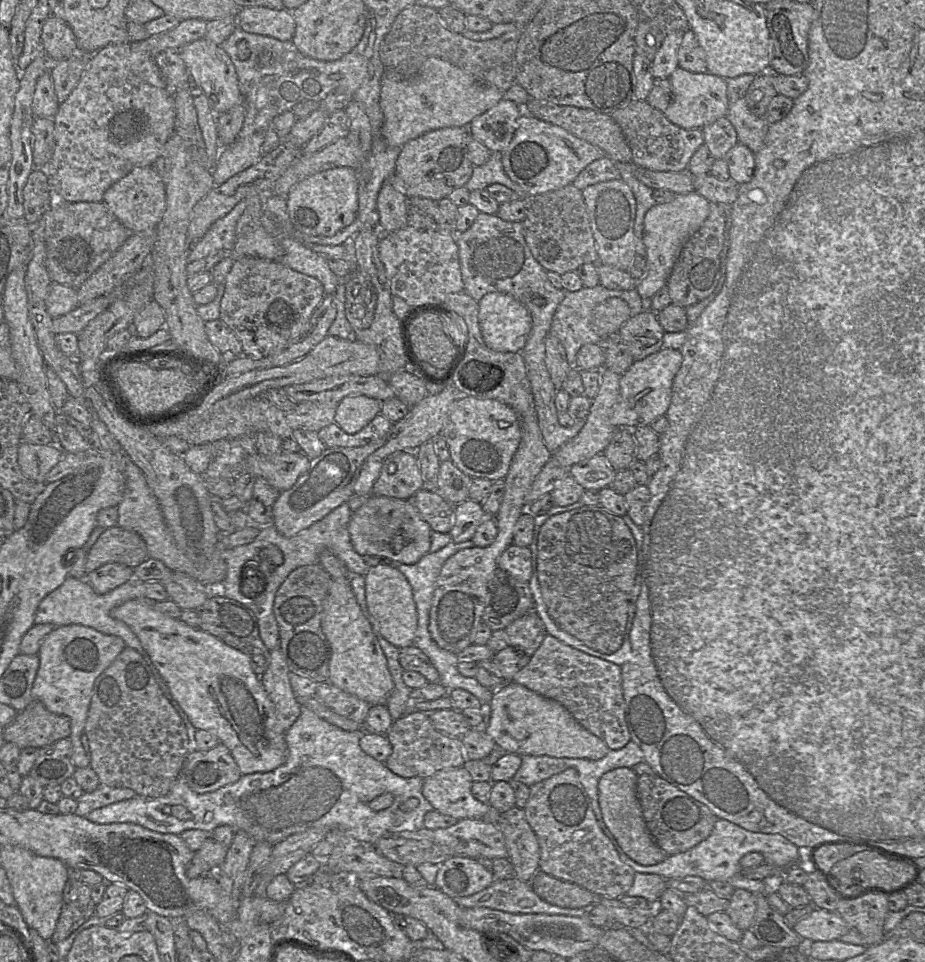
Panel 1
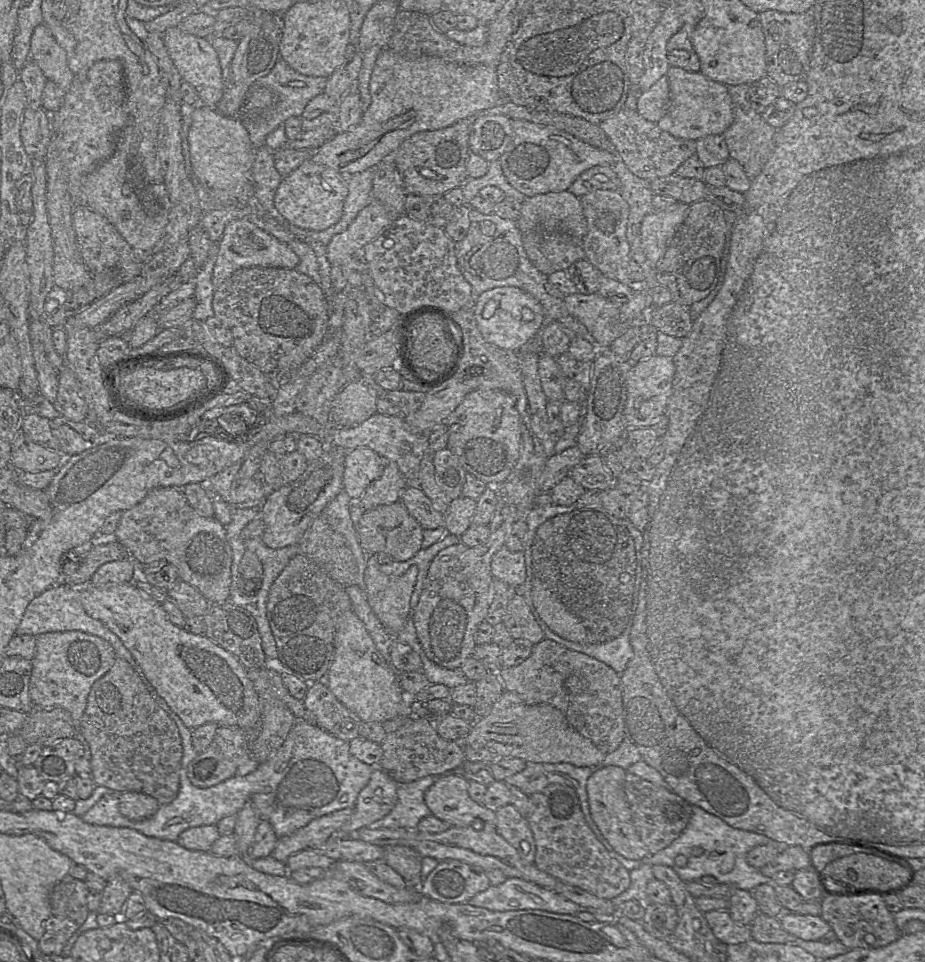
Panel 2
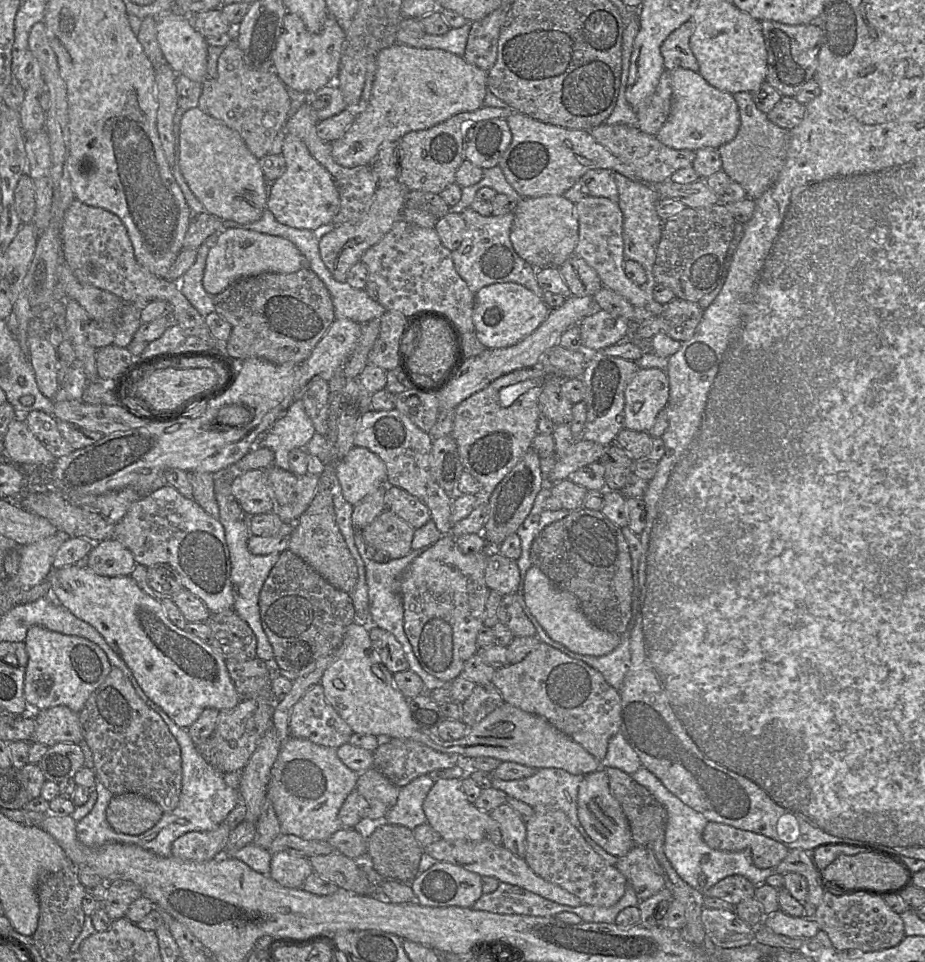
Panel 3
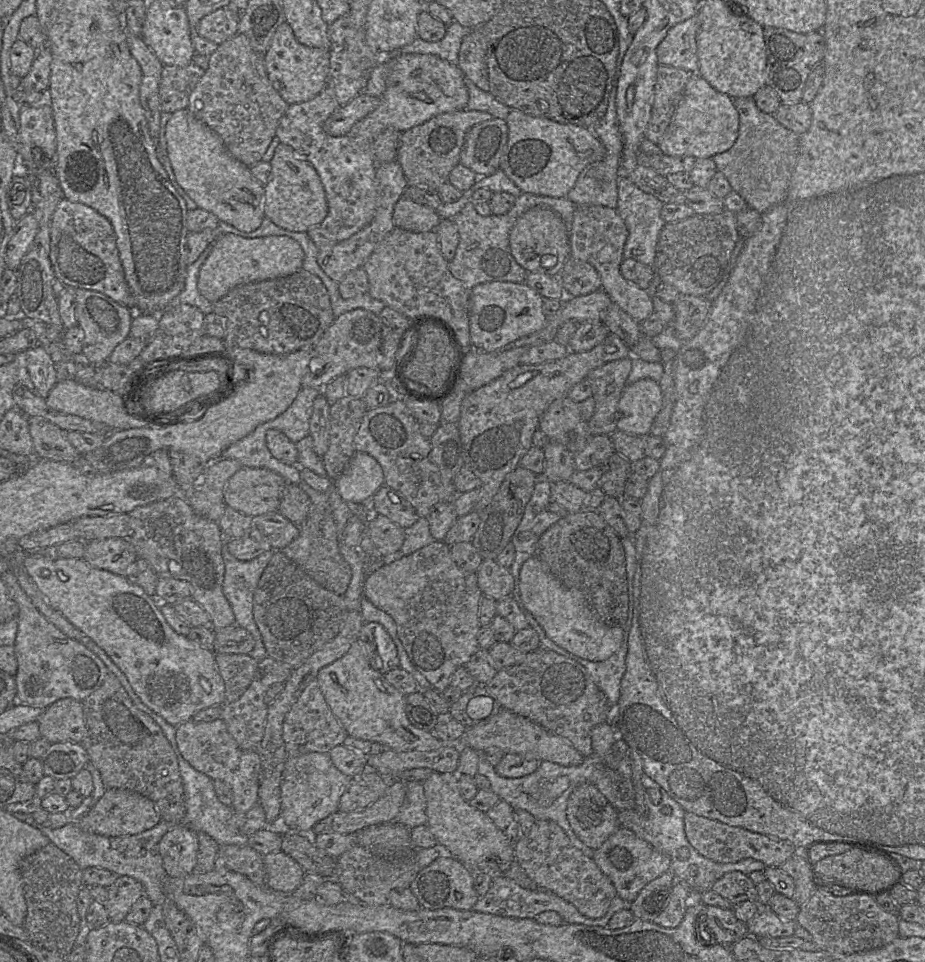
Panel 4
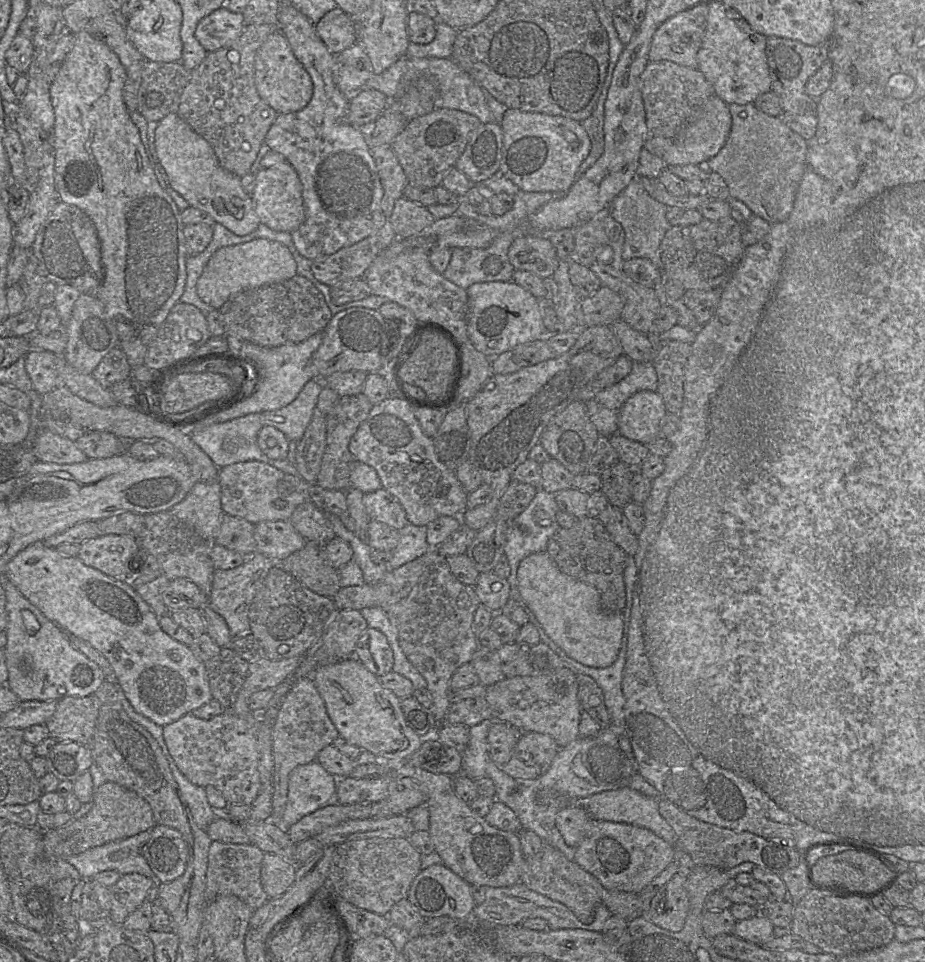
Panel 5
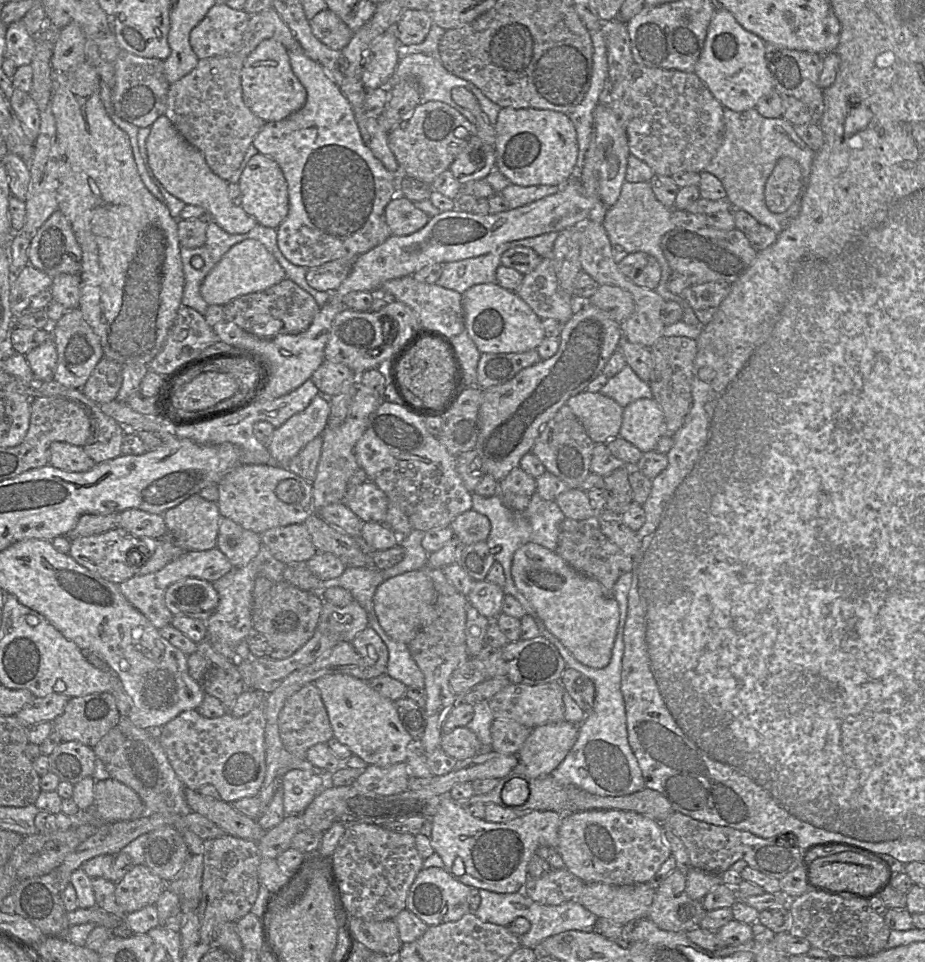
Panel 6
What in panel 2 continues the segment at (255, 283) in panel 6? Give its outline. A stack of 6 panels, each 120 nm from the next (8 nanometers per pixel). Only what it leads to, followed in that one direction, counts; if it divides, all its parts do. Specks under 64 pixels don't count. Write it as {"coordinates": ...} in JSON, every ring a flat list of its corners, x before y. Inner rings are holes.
{"coordinates":[[235,219,226,225,218,242,218,253,213,268,212,283,216,290,226,279,241,268,275,267,293,269,298,263,298,256,287,244,279,241,248,219]]}

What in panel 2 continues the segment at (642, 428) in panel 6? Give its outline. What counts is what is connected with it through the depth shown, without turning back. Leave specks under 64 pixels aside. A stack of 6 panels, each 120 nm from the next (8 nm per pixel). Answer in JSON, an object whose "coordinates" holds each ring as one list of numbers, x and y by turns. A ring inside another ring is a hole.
{"coordinates":[[652,355,633,363,627,376,627,399,624,408,624,419,629,428,651,427,662,415,672,395,675,365,672,357]]}

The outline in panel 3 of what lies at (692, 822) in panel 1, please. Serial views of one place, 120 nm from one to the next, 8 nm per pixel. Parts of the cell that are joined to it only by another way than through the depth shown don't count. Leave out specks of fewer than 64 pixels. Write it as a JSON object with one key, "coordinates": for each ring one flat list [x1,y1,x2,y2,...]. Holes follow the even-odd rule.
{"coordinates":[[611,767,604,770,608,776,610,793,619,802,629,822,635,845,645,847,657,838,661,832,665,834,667,811,664,806,644,786,635,781,631,775]]}

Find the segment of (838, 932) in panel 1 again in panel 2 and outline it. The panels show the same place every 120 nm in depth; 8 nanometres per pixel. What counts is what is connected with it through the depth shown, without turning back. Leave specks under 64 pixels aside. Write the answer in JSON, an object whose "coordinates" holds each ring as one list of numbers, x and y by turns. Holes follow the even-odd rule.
{"coordinates":[[783,912,779,920,785,931,805,941,822,940,833,932,831,926,821,916]]}

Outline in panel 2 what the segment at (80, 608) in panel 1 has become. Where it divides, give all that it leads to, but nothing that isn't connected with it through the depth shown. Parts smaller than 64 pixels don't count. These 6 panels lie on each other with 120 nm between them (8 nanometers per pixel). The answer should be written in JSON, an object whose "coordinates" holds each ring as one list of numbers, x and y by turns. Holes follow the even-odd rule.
{"coordinates":[[59,583,36,596,27,606,16,635,29,634,37,636,47,632,62,632,77,630,98,636,106,640,114,648,117,657,125,659,135,669,136,661,124,646,121,639,105,624,89,616,81,602,81,587,67,583]]}

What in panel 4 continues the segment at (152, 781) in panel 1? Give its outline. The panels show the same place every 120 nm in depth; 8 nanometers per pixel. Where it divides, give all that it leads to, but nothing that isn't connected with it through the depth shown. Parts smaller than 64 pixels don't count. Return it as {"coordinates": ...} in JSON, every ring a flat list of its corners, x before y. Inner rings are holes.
{"coordinates":[[110,672,103,684,91,693,82,704,86,722,86,735,82,744,87,750,90,763,99,771,105,787,140,793,155,803,162,820,181,823,186,815,183,782,176,753,160,726,133,704,118,678]]}

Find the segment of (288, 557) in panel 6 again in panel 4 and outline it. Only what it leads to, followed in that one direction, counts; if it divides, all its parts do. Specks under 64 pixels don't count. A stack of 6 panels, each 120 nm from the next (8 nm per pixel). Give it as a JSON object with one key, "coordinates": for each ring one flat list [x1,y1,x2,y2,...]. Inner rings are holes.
{"coordinates":[[271,513,252,518,249,536,266,550,280,551,299,535,299,526,281,513]]}

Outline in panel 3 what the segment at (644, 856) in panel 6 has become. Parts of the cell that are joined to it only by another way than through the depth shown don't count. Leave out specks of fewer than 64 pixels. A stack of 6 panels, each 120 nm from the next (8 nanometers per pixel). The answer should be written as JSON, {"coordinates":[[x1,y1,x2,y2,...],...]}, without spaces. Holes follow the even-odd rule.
{"coordinates":[[634,845,626,855,617,859,615,867,632,886,639,901,646,900,665,887,664,879,651,868,645,847]]}

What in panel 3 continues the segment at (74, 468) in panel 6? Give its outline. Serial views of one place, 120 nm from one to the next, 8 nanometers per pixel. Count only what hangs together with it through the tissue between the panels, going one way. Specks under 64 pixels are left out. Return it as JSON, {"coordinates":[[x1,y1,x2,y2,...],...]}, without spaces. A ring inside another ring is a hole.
{"coordinates":[[31,411,26,416,17,418,23,418,31,433,56,459,62,456,67,456,74,451,74,449,60,434,57,427,57,419,53,415,46,414,43,411]]}

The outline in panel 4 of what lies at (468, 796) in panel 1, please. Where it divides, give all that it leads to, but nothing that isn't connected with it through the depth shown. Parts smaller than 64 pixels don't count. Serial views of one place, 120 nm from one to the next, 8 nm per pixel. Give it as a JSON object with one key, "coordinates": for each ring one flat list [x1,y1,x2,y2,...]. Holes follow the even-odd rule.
{"coordinates":[[434,772,422,782,426,798,427,826,447,853,460,861,472,873,504,876,515,861,514,842,486,815,463,799,458,786,458,774]]}

